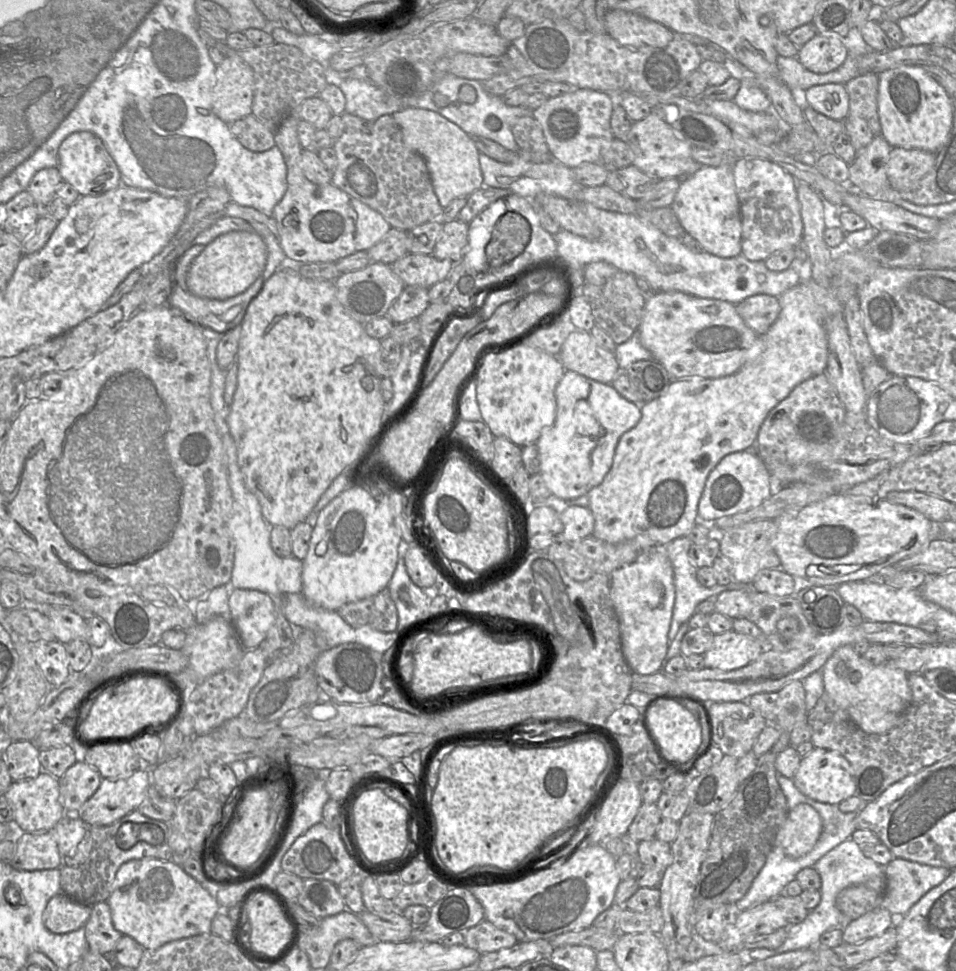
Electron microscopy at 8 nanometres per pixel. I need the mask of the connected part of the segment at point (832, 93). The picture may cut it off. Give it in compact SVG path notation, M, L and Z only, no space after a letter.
M844 84L815 85L805 90L806 99L816 112L833 120L849 116L849 96Z

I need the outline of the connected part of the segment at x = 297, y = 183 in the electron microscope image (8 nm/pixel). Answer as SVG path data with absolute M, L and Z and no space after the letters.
M290 114L274 132L275 146L287 167L287 189L272 211L276 221L280 247L286 257L301 263L335 263L359 251L367 251L389 230L380 213L334 186L331 182L317 185L310 182L299 166L303 149L297 128L301 120Z

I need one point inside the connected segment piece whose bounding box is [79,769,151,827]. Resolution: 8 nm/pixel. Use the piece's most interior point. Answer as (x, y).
(114, 799)

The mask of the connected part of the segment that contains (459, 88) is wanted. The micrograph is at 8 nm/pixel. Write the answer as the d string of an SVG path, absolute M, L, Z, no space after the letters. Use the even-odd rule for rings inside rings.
M452 74L444 75L428 90L409 98L405 102L405 106L436 112L458 125L468 135L491 139L514 152L519 152L520 150L512 132L516 120L520 117L533 116L532 109L523 106L509 106L502 97L486 92L482 86L482 81L461 78ZM436 94L445 95L450 104L446 107L437 106L434 102ZM490 116L495 116L500 120L501 126L499 129L492 130L488 127L487 121Z

